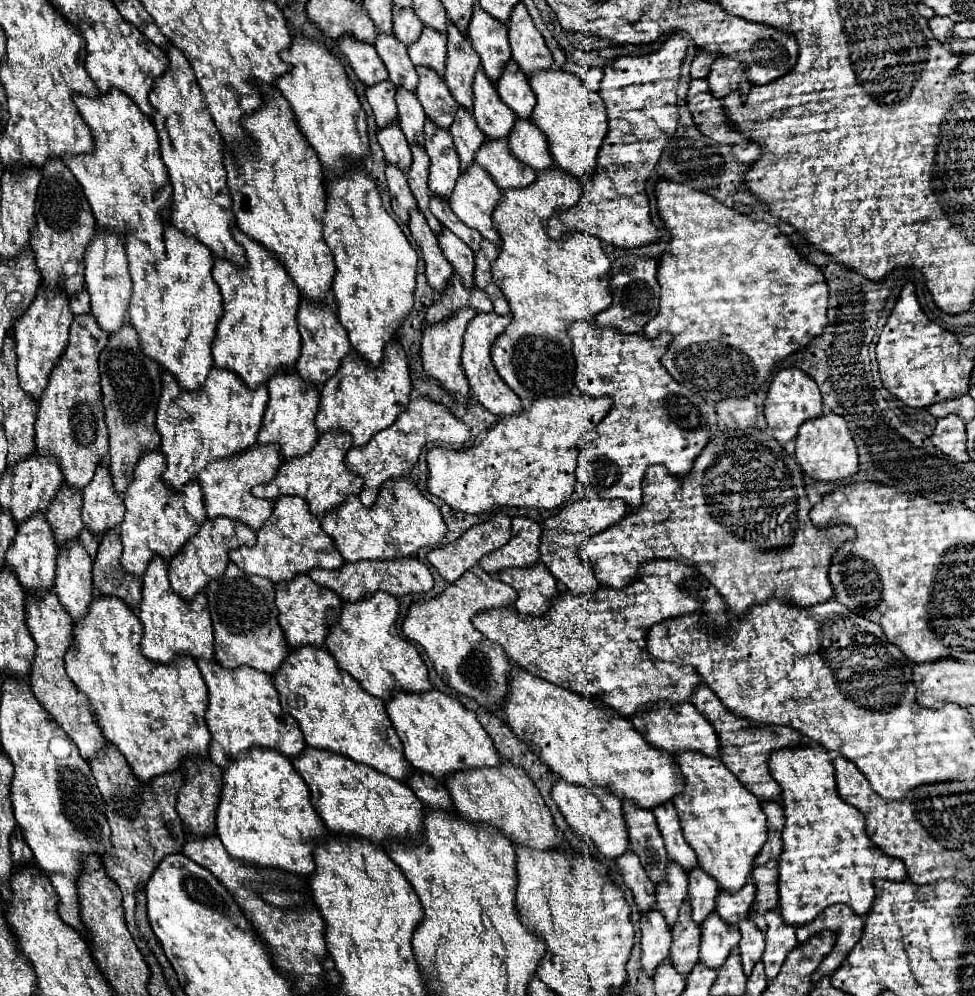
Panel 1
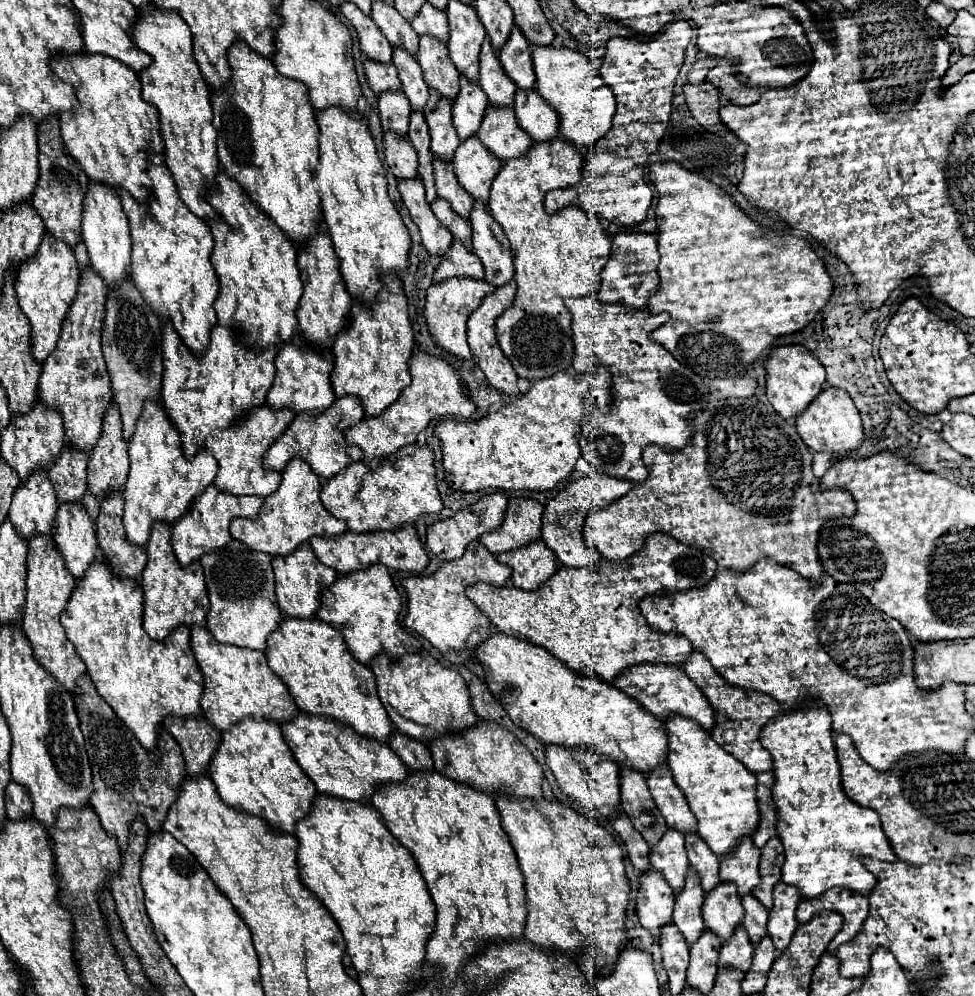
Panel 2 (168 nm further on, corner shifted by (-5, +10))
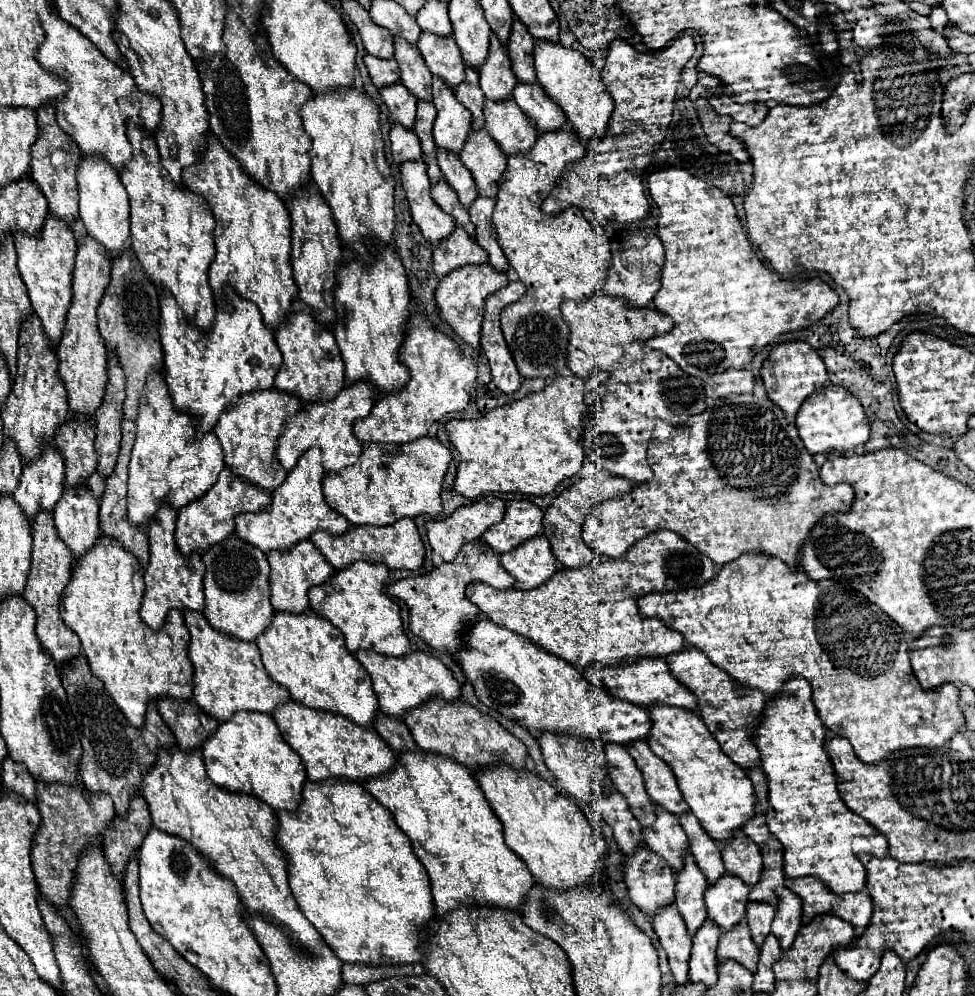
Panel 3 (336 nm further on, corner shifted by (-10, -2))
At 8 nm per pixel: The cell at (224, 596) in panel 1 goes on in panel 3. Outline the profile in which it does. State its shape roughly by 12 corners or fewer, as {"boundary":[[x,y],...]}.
{"boundary":[[230,536],[202,556],[204,616],[254,642],[274,618],[266,554]]}

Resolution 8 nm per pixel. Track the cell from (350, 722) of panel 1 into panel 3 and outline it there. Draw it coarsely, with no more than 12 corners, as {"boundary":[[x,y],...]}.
{"boundary":[[276,612],[256,644],[296,702],[374,726],[378,700],[342,632]]}

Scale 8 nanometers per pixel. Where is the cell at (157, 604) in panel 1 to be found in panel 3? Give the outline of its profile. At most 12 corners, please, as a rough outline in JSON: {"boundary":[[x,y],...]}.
{"boundary":[[176,510],[148,524],[142,620],[204,612],[204,562],[174,544]]}

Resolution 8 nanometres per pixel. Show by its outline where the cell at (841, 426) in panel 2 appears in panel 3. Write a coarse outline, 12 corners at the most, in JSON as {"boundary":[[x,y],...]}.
{"boundary":[[846,388],[814,392],[796,414],[810,454],[868,442],[862,404]]}

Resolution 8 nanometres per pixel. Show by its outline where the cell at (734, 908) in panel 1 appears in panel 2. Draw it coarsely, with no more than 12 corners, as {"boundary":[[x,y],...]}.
{"boundary":[[751,840],[721,860],[721,880],[739,896],[759,884],[760,856]]}

